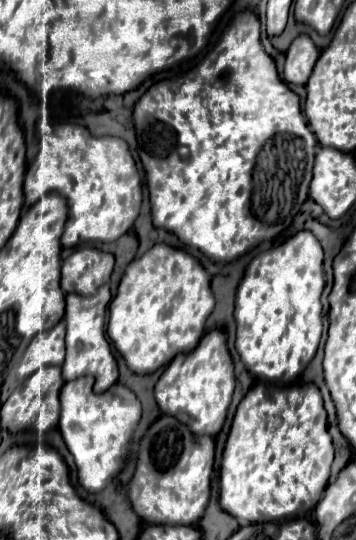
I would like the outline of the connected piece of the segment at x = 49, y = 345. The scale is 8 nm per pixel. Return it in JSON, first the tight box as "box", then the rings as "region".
{"box":[16,320,64,378],"region":[[[60,320],[54,328],[38,332],[28,348],[24,350],[18,366],[16,376],[26,378],[42,364],[62,364],[64,362],[64,320]]]}

